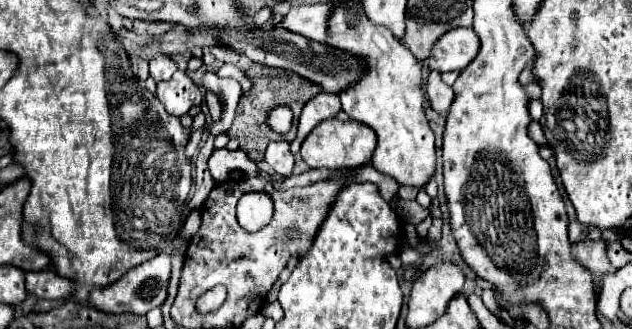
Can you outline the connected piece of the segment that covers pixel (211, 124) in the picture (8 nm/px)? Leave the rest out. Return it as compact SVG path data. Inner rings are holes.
M207 71L203 77L201 77L201 83L199 83L205 91L211 91L215 93L219 99L221 99L221 115L217 121L207 121L205 123L205 131L209 135L221 135L221 133L227 133L231 129L231 123L233 123L233 117L235 117L235 109L237 109L237 103L239 103L239 97L241 97L241 85L239 81L233 81L233 79L221 79L217 77L215 73Z

